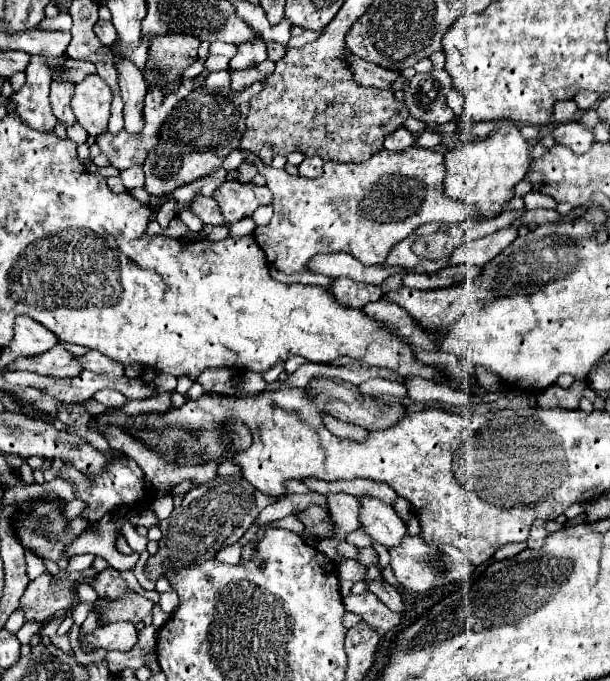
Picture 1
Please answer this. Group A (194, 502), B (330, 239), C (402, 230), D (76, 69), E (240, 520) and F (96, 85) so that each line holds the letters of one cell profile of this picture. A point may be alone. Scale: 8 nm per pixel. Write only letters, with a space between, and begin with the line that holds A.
A E
B C
D
F

